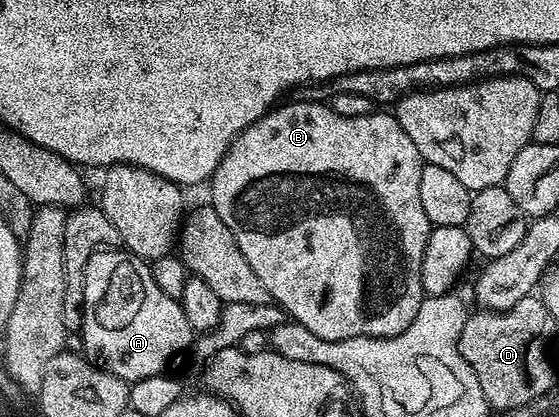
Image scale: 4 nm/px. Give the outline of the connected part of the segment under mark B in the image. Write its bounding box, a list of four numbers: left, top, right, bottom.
[210,102,432,341]

